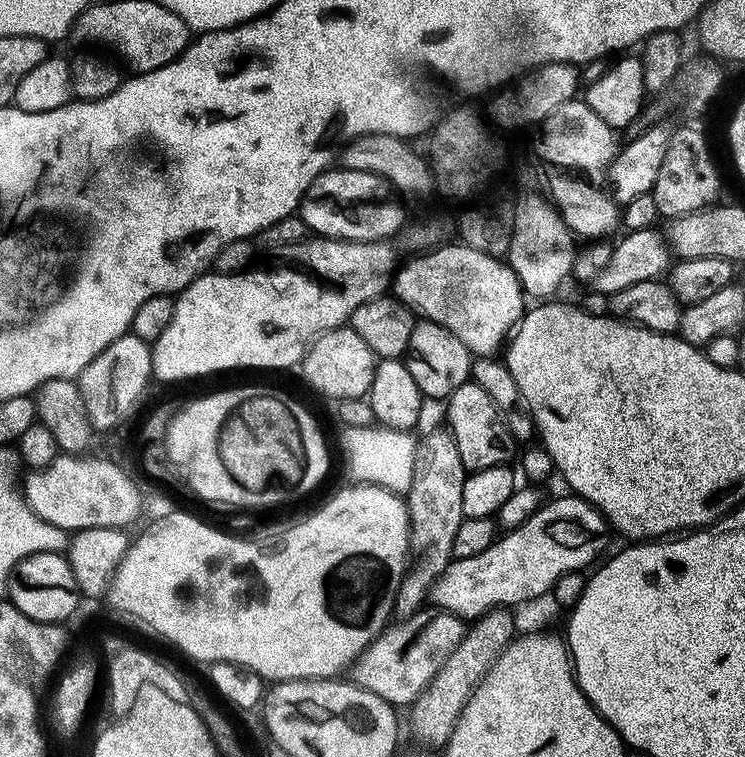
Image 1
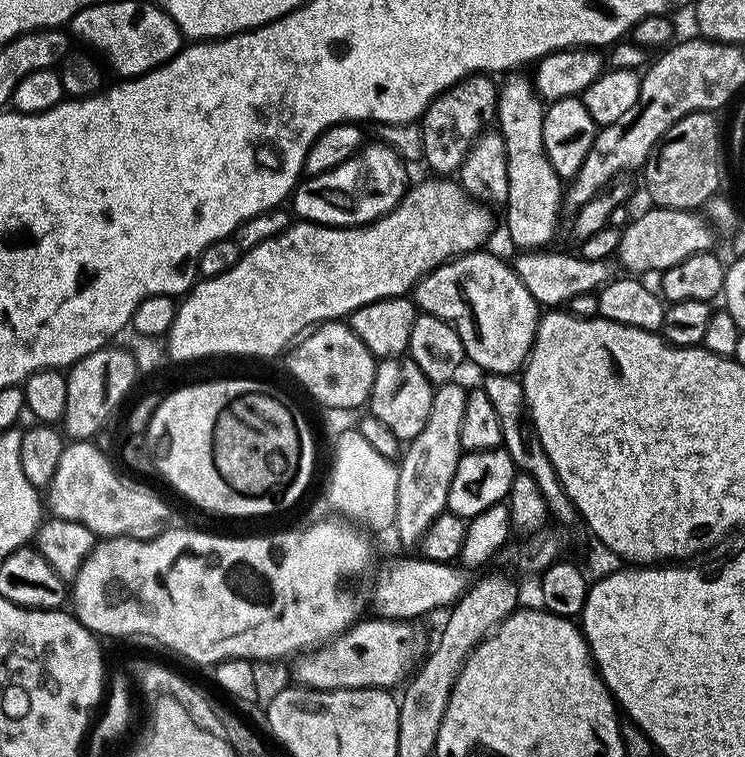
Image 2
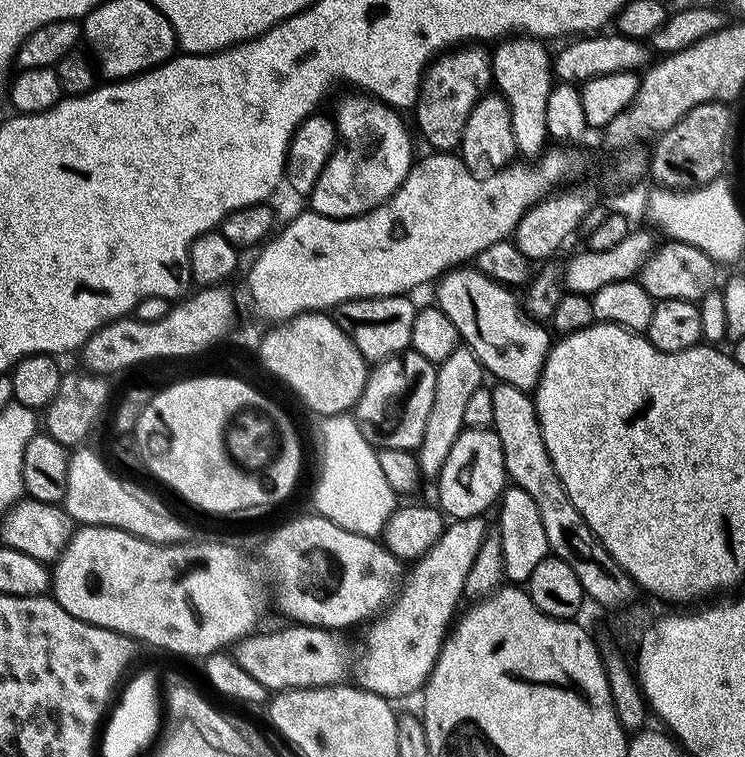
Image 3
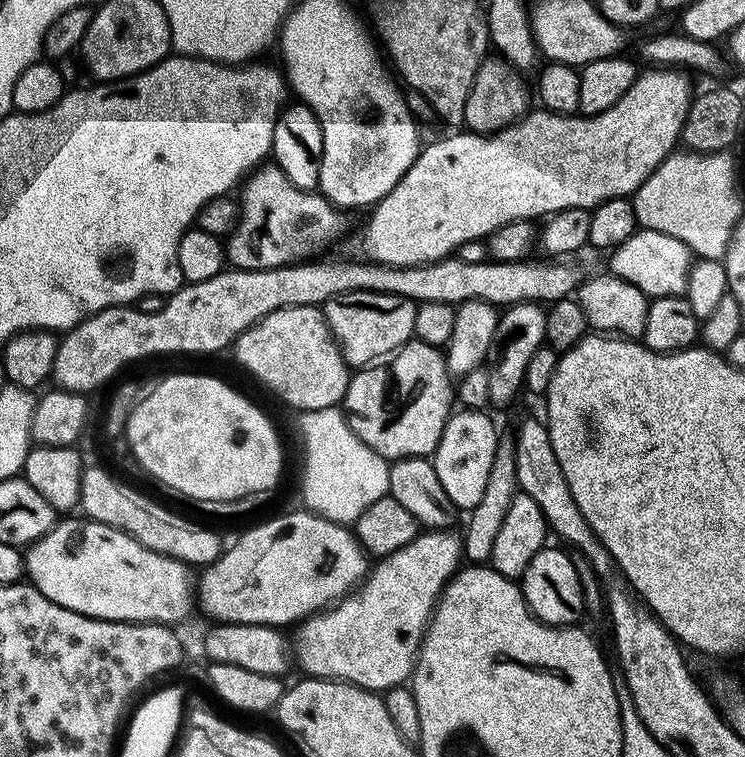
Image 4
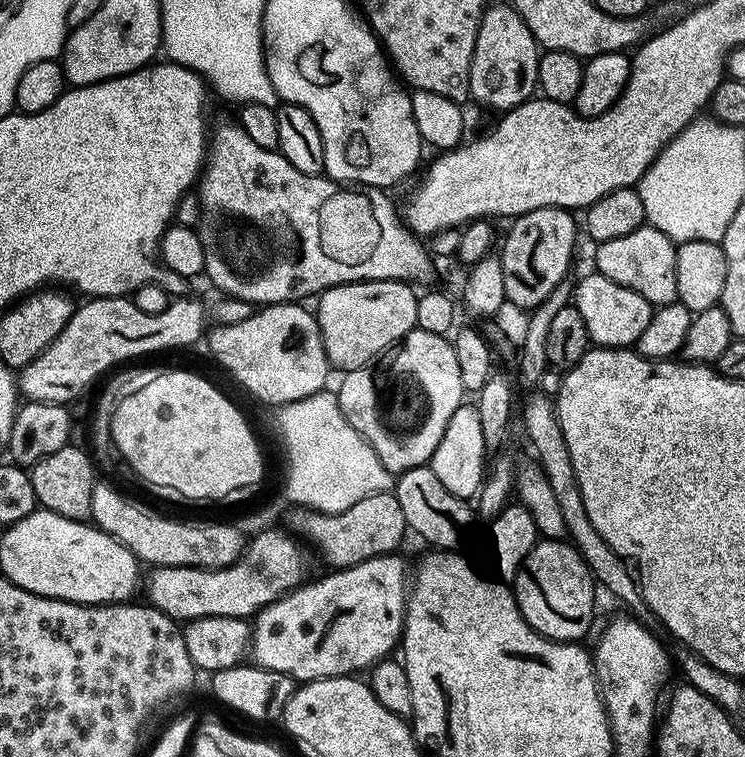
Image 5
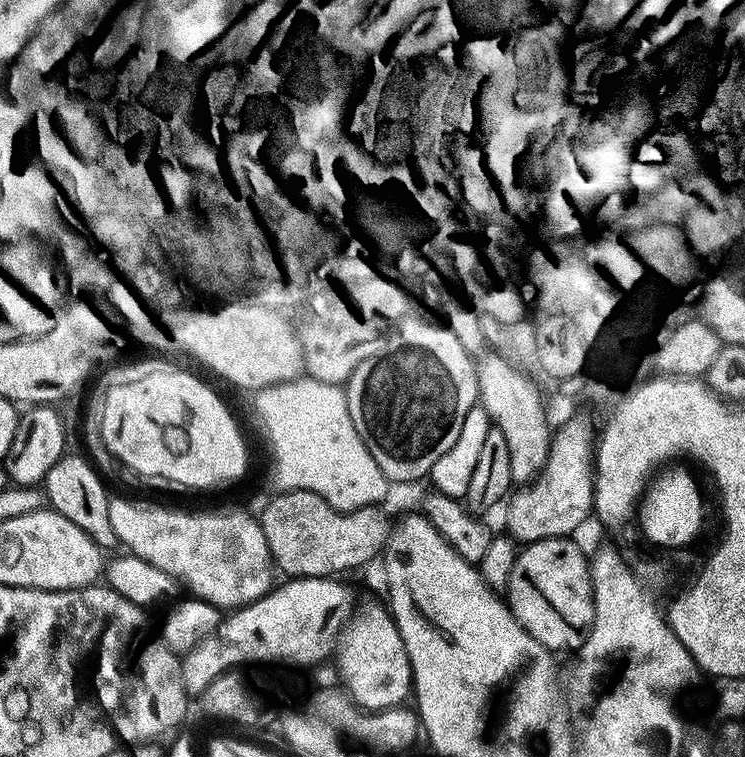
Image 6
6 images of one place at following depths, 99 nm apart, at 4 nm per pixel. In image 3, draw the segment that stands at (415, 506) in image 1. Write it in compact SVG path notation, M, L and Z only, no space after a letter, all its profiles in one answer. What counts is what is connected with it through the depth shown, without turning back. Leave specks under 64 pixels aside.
M457 346L454 354L438 365L436 385L434 386L434 403L430 406L430 415L426 418L426 430L422 434L422 442L416 452L418 472L421 477L439 477L442 466L446 466L446 457L450 454L450 446L454 446L454 438L465 429L466 405L474 390L485 383L486 371L478 358L468 347Z

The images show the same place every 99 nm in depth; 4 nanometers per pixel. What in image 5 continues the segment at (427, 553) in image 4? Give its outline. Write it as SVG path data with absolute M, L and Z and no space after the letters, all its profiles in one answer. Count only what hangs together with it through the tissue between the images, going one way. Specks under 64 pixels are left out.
M389 554L386 556L375 556L366 562L358 562L349 568L329 571L329 576L324 576L321 580L305 582L299 588L293 588L286 596L267 604L261 612L256 613L252 624L252 638L250 641L250 656L254 661L255 667L274 670L292 677L297 682L307 682L310 680L325 680L331 676L351 676L360 674L360 671L371 670L380 663L381 660L389 659L392 652L397 651L404 635L404 611L408 609L408 594L410 591L410 568L404 565L404 560L400 554Z

